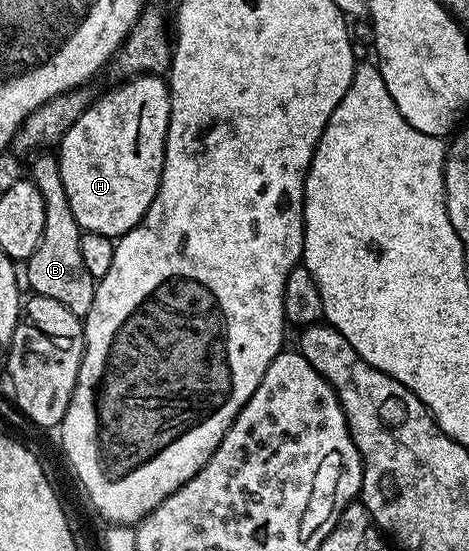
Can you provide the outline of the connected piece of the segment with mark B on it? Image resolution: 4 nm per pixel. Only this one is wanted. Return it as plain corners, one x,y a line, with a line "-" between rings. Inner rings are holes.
43,150
35,158
29,178
35,183
37,190
41,190
41,198
45,202
45,230
37,250
25,261
30,291
36,296
53,298
53,302
61,302
61,306
68,308
73,315
86,318
93,306
97,282
91,277
89,270
85,270
85,262
81,258
81,229
77,218
73,218
69,194
65,194
65,182
61,182
59,157

